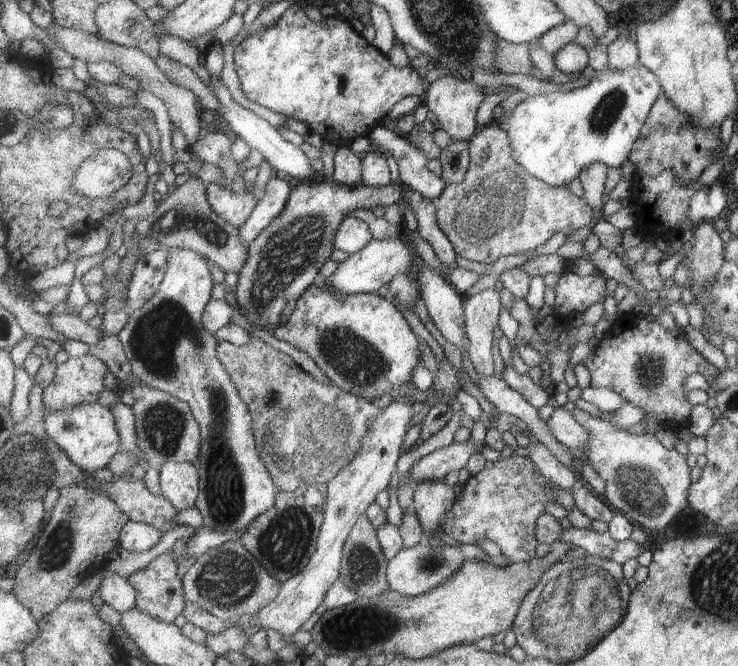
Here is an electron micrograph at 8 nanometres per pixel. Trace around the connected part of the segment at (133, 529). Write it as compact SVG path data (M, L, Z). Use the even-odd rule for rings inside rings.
M130 521L119 536L119 547L126 552L145 552L159 544L163 532L149 524Z

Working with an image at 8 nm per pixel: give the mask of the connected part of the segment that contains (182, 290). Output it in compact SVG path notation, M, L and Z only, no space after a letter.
M169 247L167 275L157 294L130 315L127 326L118 335L133 366L136 380L160 389L190 405L203 432L203 443L197 468L200 475L200 494L196 507L203 514L204 526L217 532L242 532L275 507L280 489L267 469L257 448L253 418L246 401L231 380L223 362L218 358L218 339L203 325L203 316L211 303L211 288L215 280L207 258L193 250Z

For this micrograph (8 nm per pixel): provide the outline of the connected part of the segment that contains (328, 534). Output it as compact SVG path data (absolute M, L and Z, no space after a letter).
M395 400L382 410L383 414L375 418L371 430L363 438L363 448L359 450L354 462L327 483L328 496L318 539L318 551L303 572L283 583L282 592L271 604L259 610L255 617L248 619L248 622L255 624L257 628L276 630L283 637L297 634L301 626L315 614L315 610L324 604L327 592L341 579L345 544L358 521L366 515L379 494L390 485L395 470L398 470L398 462L403 456L403 444L409 424L413 420L413 414L417 413L416 408L407 400Z

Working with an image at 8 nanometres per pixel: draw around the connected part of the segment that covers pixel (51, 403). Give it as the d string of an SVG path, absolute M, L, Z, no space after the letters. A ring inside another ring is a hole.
M87 353L81 357L69 357L56 369L55 381L44 389L43 400L46 410L73 408L86 403L99 402L105 390L105 376L110 369L98 357Z

